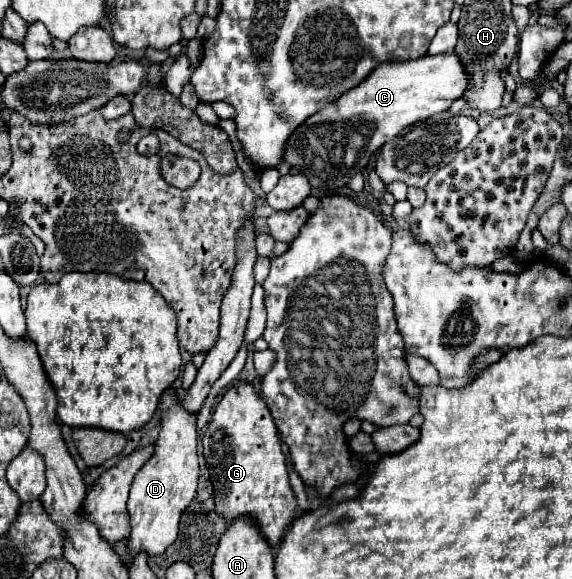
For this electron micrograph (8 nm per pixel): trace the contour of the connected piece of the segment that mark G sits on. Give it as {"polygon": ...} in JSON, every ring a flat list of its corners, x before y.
{"polygon":[[236,382,232,388,228,388,222,394,222,398,214,406,212,420,206,426,202,444,204,444,204,458,210,470,210,480,214,486,214,498,216,498,218,512,224,514,228,522,242,514,252,514,262,526,264,538,272,546,276,546,284,530,296,518,296,498,288,482,288,472,284,466,284,454,280,450,280,438,278,438,276,424,252,382]]}

